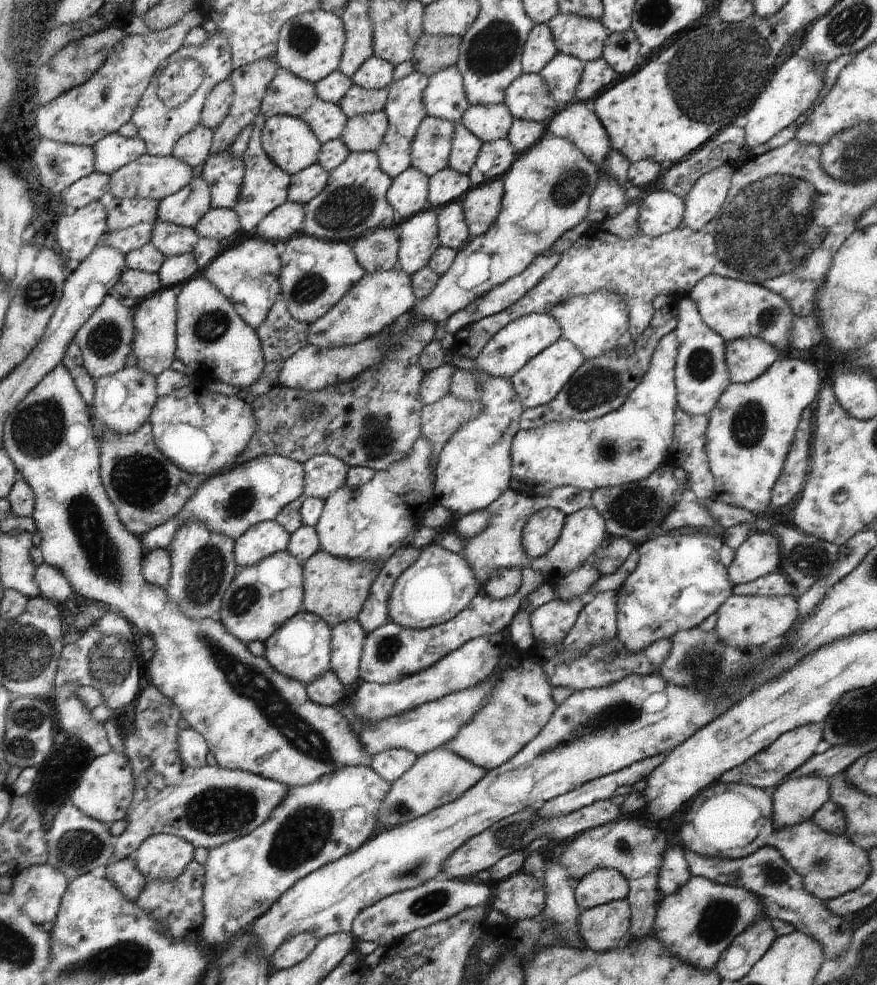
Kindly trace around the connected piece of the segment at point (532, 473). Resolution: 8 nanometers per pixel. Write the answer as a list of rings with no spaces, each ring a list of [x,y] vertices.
[[[674,332],[663,336],[654,350],[650,368],[642,382],[630,392],[626,402],[617,411],[609,412],[589,421],[550,422],[535,429],[520,429],[513,438],[511,448],[512,478],[509,488],[526,496],[544,495],[560,486],[573,486],[593,492],[599,488],[612,488],[648,478],[667,459],[676,430],[677,392],[675,364],[678,356],[678,338]]]

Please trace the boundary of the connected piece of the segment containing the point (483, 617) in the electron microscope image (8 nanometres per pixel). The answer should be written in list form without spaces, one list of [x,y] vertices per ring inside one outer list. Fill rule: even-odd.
[[[530,567],[521,569],[522,584],[514,596],[502,600],[493,599],[484,593],[476,595],[468,608],[444,624],[426,629],[402,628],[391,620],[366,635],[360,661],[360,680],[380,685],[396,683],[404,677],[418,674],[430,668],[446,655],[458,650],[463,644],[476,637],[496,634],[508,629],[521,602],[532,591],[538,590],[546,580],[540,572]]]

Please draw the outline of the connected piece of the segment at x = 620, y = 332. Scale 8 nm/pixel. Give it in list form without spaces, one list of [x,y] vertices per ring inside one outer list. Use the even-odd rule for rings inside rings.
[[[596,290],[586,296],[570,296],[564,302],[552,306],[549,314],[558,322],[558,326],[562,330],[562,338],[574,344],[585,359],[602,356],[610,350],[616,352],[620,348],[626,354],[634,352],[628,306],[622,300],[622,296],[618,296],[610,290]]]

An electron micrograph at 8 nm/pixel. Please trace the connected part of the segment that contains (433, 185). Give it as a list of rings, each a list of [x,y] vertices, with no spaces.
[[[445,168],[429,177],[429,202],[435,209],[437,206],[460,201],[460,198],[472,188],[468,175],[456,172],[453,168]]]

